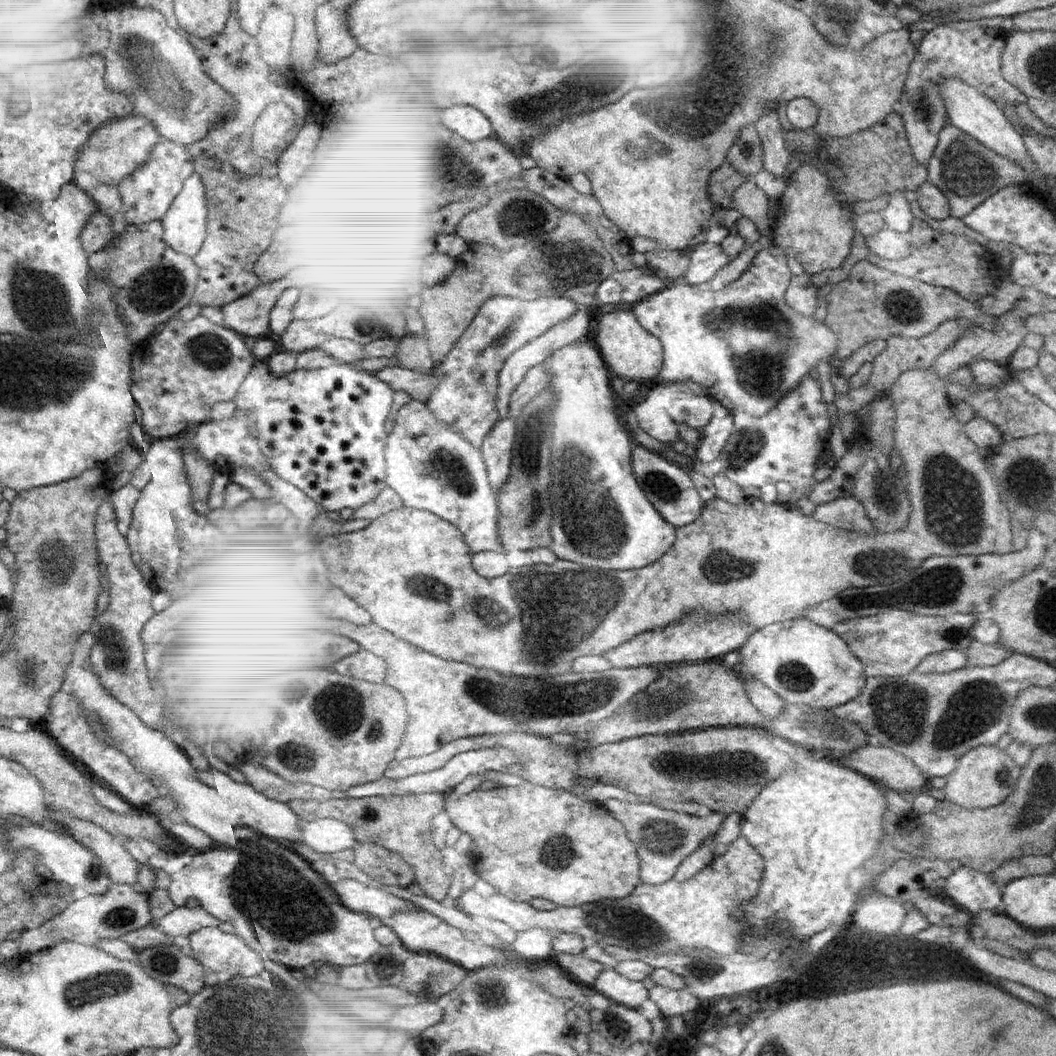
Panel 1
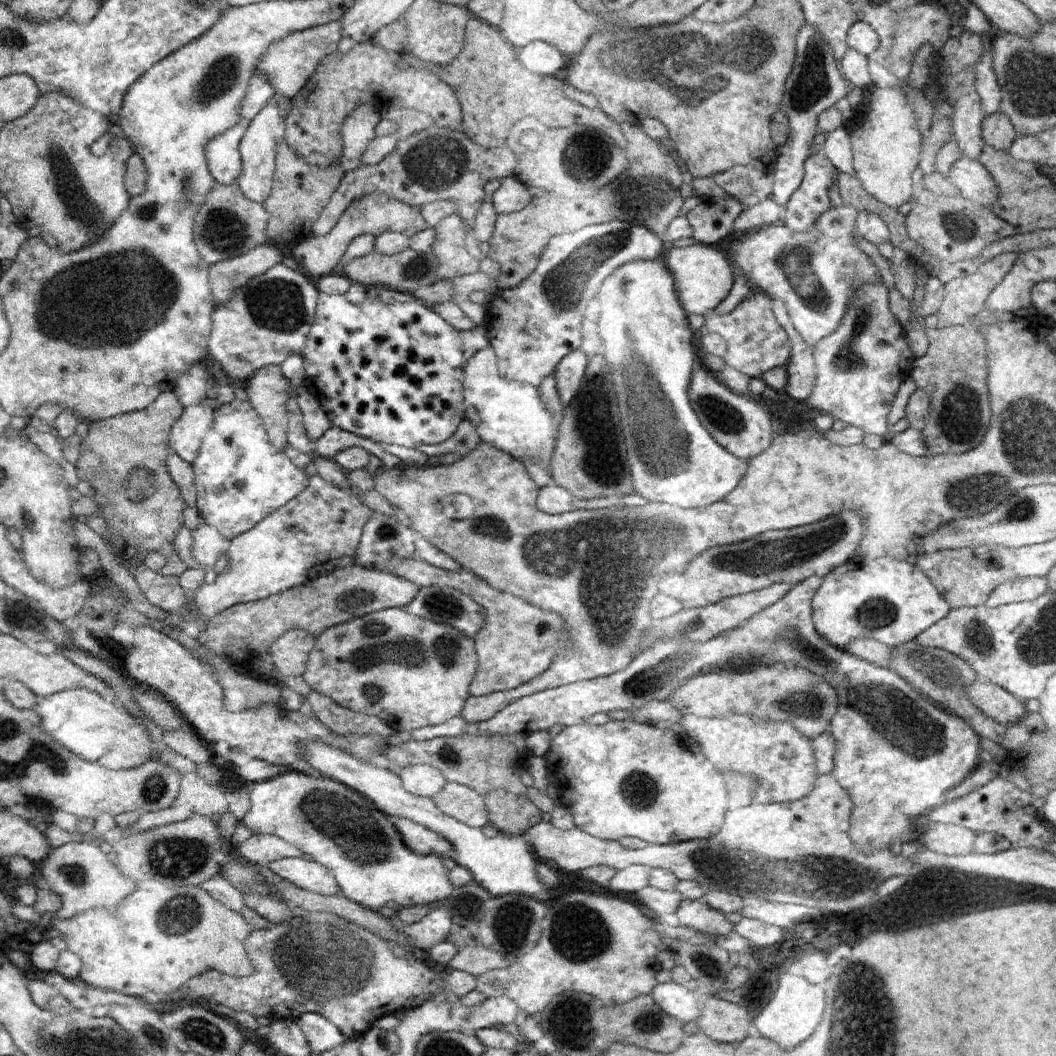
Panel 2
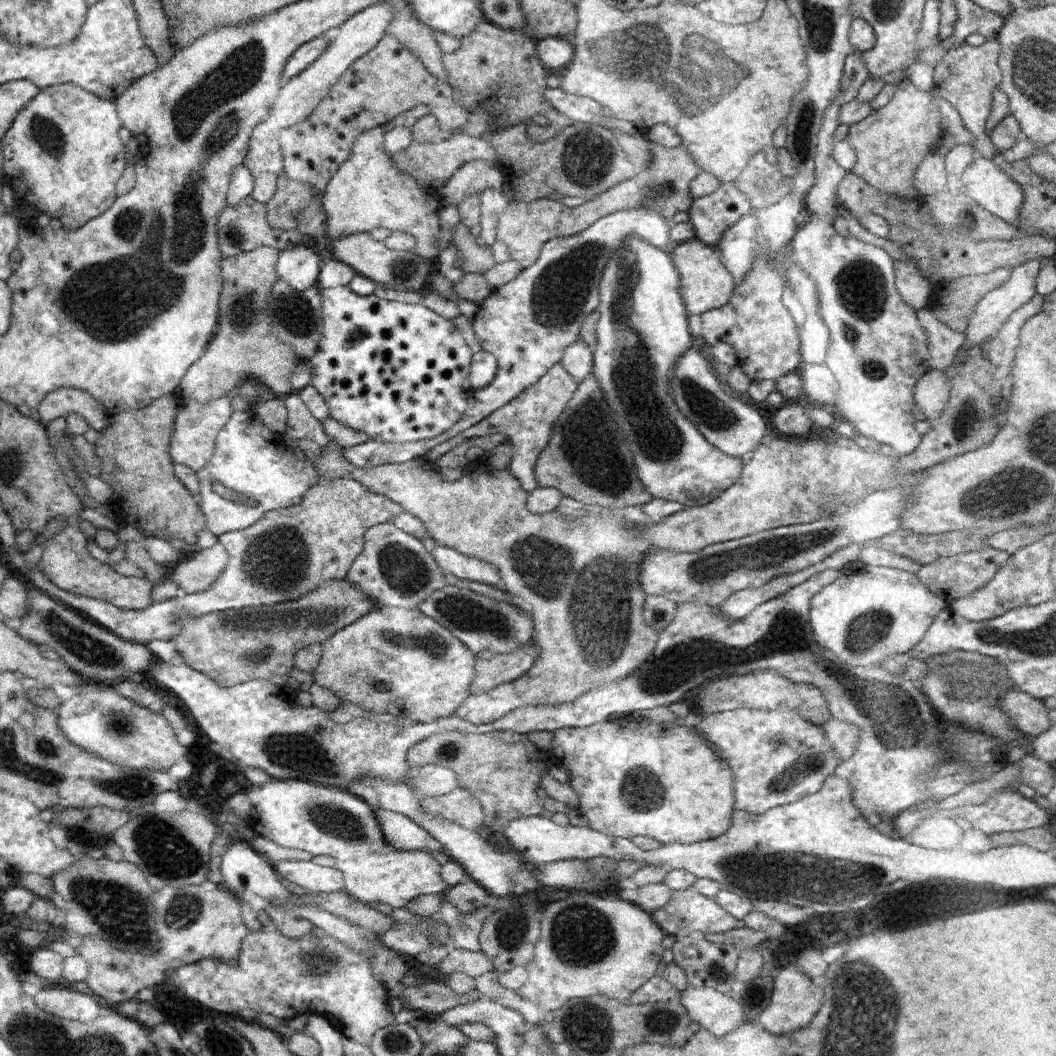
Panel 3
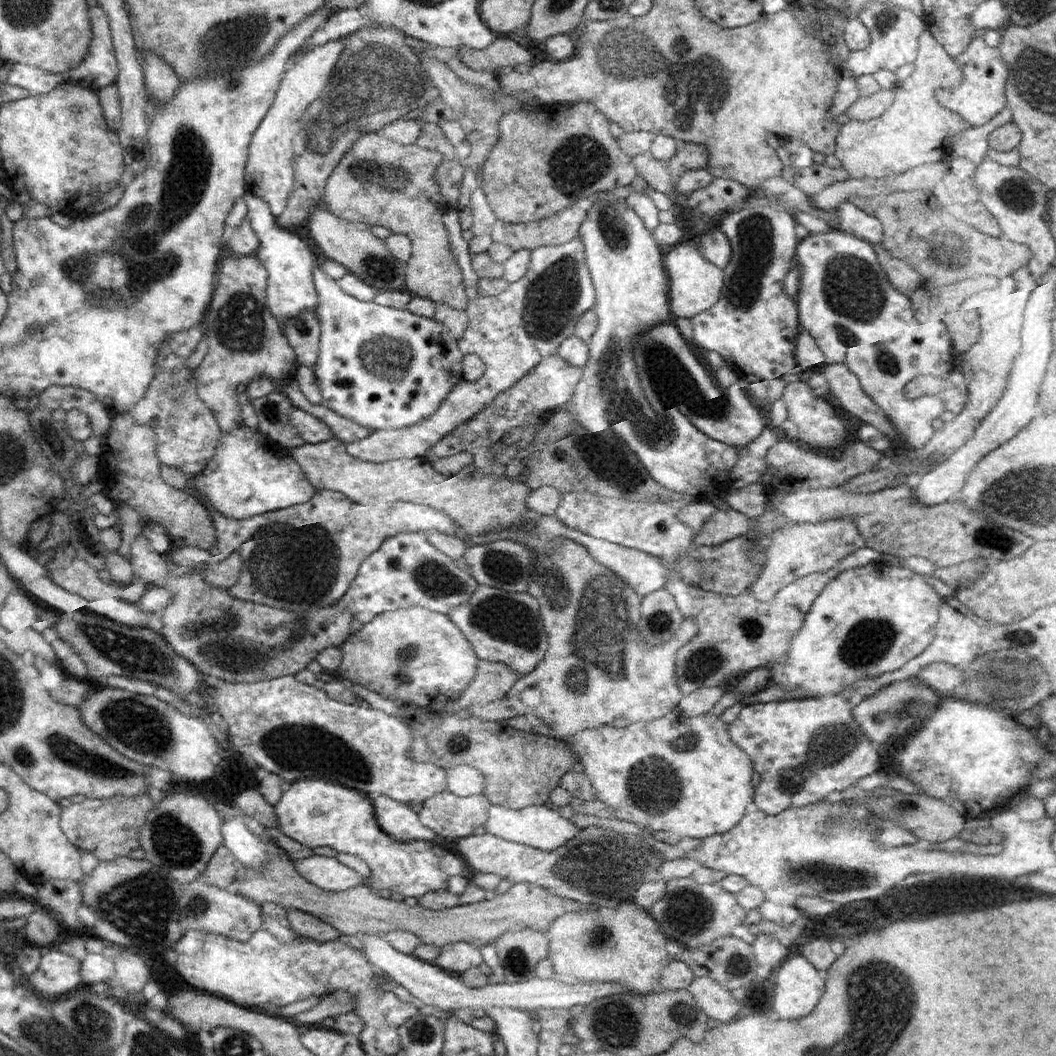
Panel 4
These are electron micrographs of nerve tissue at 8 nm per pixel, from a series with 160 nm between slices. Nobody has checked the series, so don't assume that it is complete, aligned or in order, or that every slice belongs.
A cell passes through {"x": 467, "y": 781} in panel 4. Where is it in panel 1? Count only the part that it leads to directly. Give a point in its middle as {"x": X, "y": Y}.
{"x": 327, "y": 836}

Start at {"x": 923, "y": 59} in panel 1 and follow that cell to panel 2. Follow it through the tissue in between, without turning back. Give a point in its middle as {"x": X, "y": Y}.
{"x": 990, "y": 92}

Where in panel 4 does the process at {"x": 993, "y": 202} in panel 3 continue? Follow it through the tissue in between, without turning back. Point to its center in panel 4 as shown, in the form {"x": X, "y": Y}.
{"x": 1020, "y": 203}

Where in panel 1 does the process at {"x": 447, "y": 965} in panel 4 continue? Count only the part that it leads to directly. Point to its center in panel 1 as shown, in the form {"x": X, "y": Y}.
{"x": 409, "y": 1019}

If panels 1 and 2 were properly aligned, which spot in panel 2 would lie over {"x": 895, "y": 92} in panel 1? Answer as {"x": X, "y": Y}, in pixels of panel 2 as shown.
{"x": 953, "y": 19}

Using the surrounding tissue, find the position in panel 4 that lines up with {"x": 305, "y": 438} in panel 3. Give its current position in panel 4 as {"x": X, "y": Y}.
{"x": 295, "y": 441}

